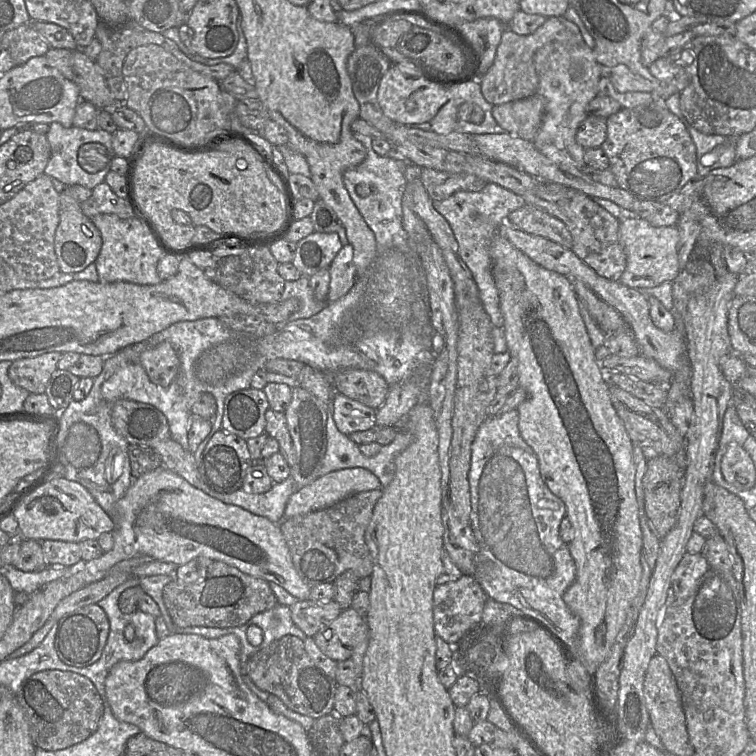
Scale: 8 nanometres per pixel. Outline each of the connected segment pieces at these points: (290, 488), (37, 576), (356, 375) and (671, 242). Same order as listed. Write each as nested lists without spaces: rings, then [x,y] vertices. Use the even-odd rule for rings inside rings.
[[[290,475],[281,483],[273,483],[271,489],[262,494],[244,492],[242,489],[229,493],[216,493],[216,499],[229,505],[241,508],[268,518],[275,524],[280,524],[284,518],[284,510],[289,497],[298,490]]]
[[[12,565],[6,566],[1,573],[10,583],[14,592],[32,595],[46,584],[62,577],[70,577],[77,572],[77,567],[51,567],[40,572],[23,572]]]
[[[345,369],[333,374],[336,393],[379,409],[386,400],[390,386],[378,373],[363,369]]]
[[[627,218],[619,224],[619,239],[627,260],[626,268],[619,279],[622,284],[634,289],[653,288],[666,281],[673,282],[680,273],[680,233],[677,226],[654,227],[646,219]]]

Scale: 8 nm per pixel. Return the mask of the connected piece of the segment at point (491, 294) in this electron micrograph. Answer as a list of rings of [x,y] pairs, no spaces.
[[[495,183],[479,192],[458,191],[444,200],[434,200],[433,207],[449,223],[458,243],[458,254],[475,281],[483,308],[494,327],[502,328],[503,316],[499,308],[499,295],[491,273],[490,244],[498,235],[498,228],[507,223],[508,215],[526,205],[525,200]]]

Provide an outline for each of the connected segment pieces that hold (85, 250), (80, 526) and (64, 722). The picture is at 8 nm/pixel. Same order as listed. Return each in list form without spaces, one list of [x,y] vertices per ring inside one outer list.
[[[66,187],[59,196],[60,222],[56,229],[54,246],[60,271],[75,274],[83,271],[87,266],[94,263],[102,248],[102,237],[100,231],[81,210],[79,203],[70,194],[70,187]]]
[[[65,478],[44,481],[27,491],[14,508],[23,540],[57,540],[80,543],[97,540],[105,532],[113,532],[112,518],[96,502],[91,493],[81,484]]]
[[[44,670],[24,680],[16,694],[32,741],[36,747],[57,751],[75,745],[93,734],[103,715],[103,700],[92,681],[81,674]]]

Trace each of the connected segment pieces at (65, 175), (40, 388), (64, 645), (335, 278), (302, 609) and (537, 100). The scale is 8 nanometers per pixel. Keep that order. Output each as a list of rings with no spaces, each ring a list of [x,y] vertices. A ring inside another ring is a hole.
[[[58,122],[49,124],[46,134],[50,145],[50,159],[44,170],[44,174],[56,178],[67,185],[82,185],[93,189],[96,185],[105,181],[105,177],[111,170],[111,163],[116,156],[112,146],[112,133],[101,128],[87,130],[71,126],[64,127]]]
[[[49,352],[36,357],[22,358],[11,363],[8,376],[17,386],[30,393],[43,394],[63,353]]]
[[[98,604],[84,606],[66,614],[58,624],[55,650],[64,663],[75,667],[86,667],[101,657],[108,639],[110,624],[105,611]]]
[[[349,243],[341,248],[329,267],[331,276],[327,302],[335,302],[345,296],[356,281],[353,263],[354,251]]]
[[[302,600],[290,607],[291,618],[307,637],[314,637],[341,612],[341,606],[334,600]]]
[[[540,95],[493,106],[492,115],[506,133],[533,141],[541,127],[545,100]]]

